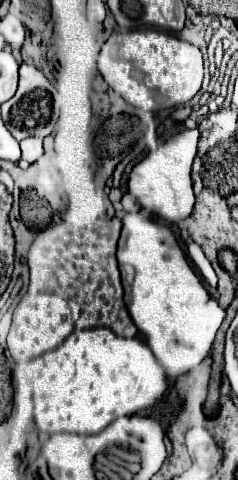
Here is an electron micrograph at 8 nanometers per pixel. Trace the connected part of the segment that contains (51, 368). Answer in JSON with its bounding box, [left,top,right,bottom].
[28,329,166,433]

